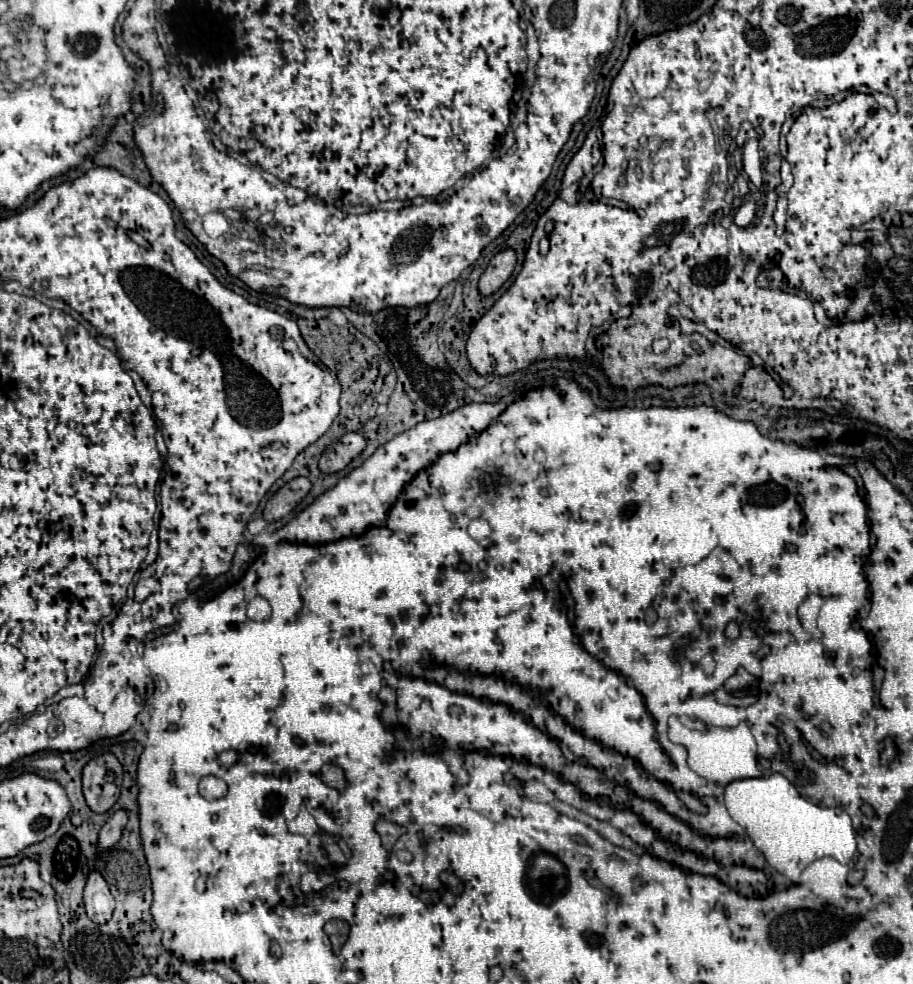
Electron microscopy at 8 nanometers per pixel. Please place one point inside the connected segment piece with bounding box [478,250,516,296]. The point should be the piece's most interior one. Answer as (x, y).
(502, 265)

